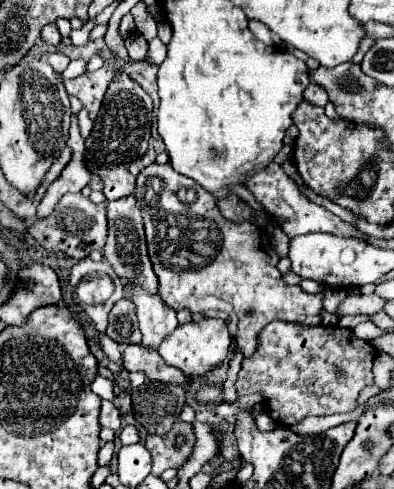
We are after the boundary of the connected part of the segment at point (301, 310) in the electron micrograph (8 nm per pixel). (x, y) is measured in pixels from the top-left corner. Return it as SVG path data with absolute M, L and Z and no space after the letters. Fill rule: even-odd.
M153 162L137 176L135 198L143 212L149 256L153 262L153 270L159 278L159 294L163 302L167 302L173 310L189 308L195 314L211 308L223 308L223 312L231 312L237 318L235 342L245 356L251 356L255 352L259 332L273 320L301 322L307 326L321 324L323 296L307 294L301 290L301 286L287 286L281 278L281 272L277 270L279 258L265 230L249 222L235 224L223 218L213 194L207 194L207 190L203 190L195 180L177 174L171 164L161 166Z

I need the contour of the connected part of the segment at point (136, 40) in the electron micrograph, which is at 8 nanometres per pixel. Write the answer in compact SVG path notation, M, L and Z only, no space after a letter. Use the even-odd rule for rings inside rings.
M135 34L135 36L131 36L131 38L127 38L127 50L129 50L129 56L133 58L133 60L143 60L145 58L145 54L147 54L147 48L149 48L149 42L143 38L143 36L139 36L139 34Z

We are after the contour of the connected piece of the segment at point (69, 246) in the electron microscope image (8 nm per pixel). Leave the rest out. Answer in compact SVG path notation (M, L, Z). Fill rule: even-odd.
M65 194L51 216L43 220L35 220L27 232L31 238L35 238L47 252L51 252L57 258L73 258L83 260L89 256L91 250L103 250L105 238L107 238L107 210L105 204L93 204L83 194Z

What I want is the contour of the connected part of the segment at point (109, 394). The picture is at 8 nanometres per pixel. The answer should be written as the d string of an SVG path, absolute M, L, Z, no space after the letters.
M97 376L91 384L91 390L101 399L111 401L114 398L113 382L107 378Z

